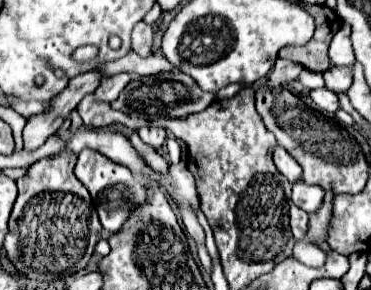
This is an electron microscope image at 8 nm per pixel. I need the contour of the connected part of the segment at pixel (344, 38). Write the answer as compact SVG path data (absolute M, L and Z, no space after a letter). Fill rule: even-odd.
M345 23L331 41L331 47L329 47L331 63L335 63L335 65L353 65L355 63L349 35L351 35L351 27Z

